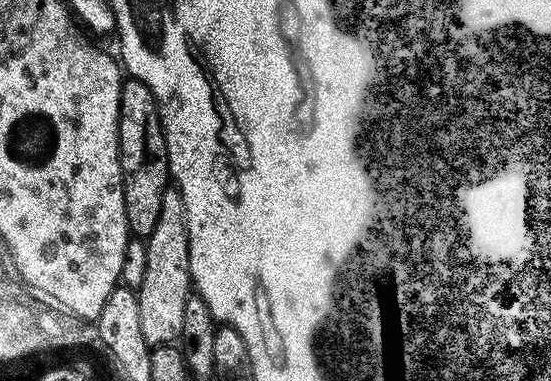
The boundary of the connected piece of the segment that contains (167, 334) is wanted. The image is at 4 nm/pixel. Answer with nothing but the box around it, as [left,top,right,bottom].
[136,187,192,345]

